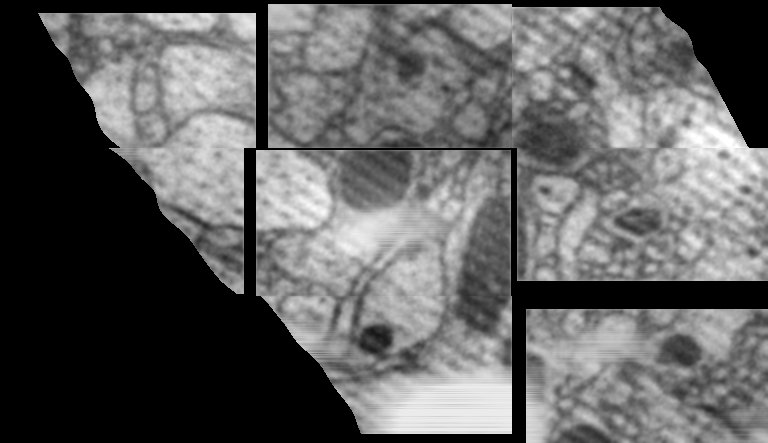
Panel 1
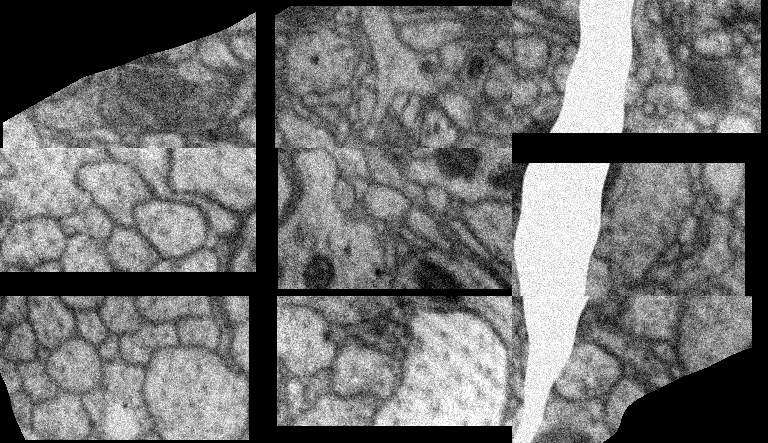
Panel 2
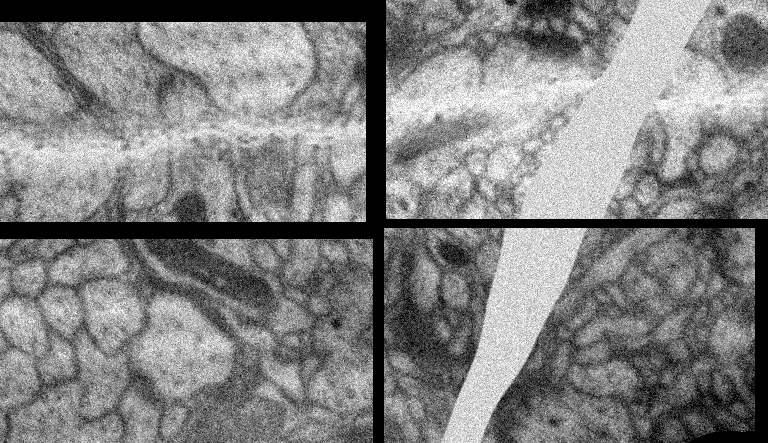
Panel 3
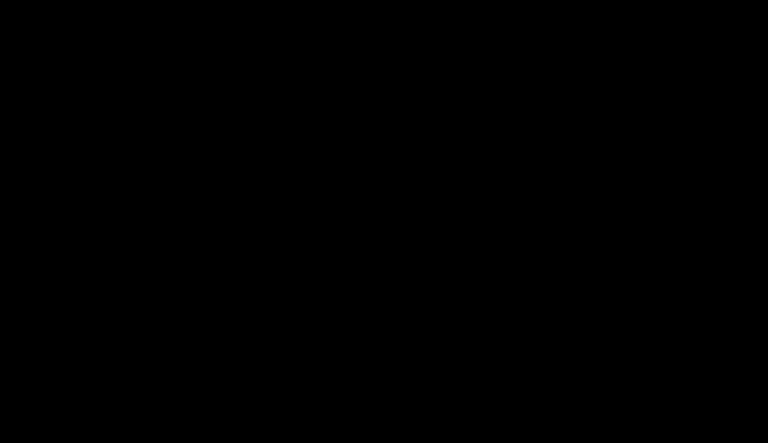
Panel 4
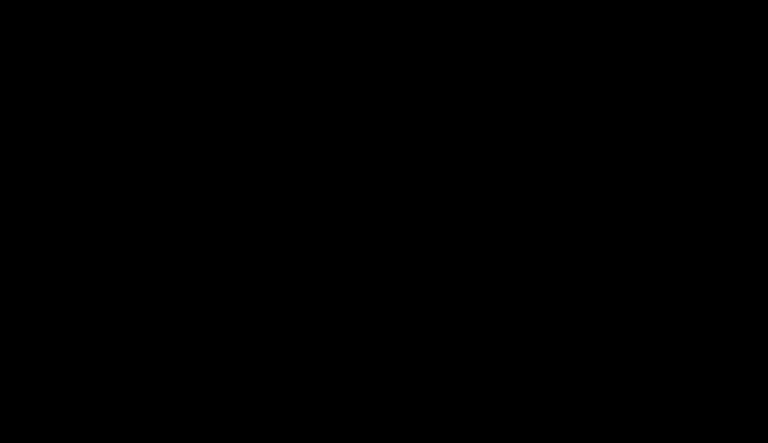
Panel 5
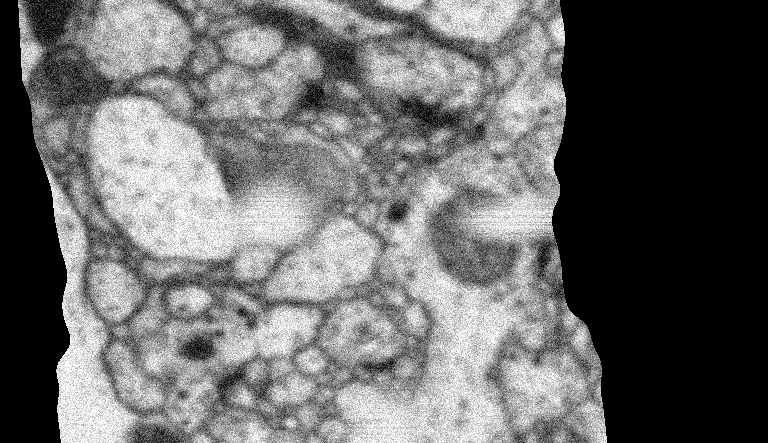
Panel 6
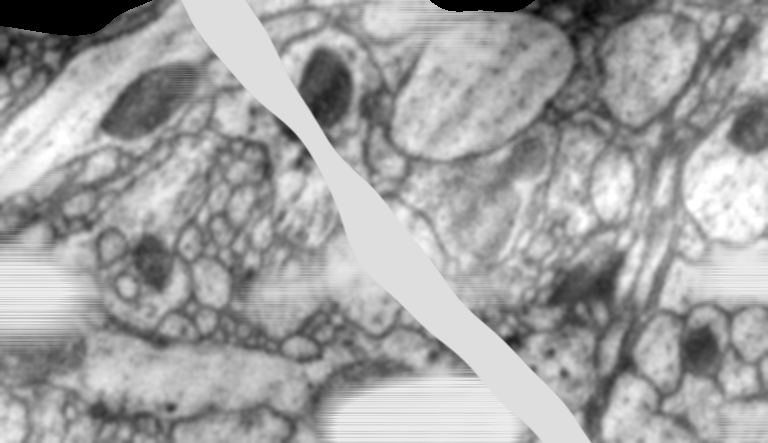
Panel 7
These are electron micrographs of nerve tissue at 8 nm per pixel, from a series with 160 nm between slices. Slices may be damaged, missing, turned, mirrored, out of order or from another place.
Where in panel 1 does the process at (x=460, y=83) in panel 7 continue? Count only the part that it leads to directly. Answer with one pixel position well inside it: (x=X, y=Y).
(x=204, y=158)

